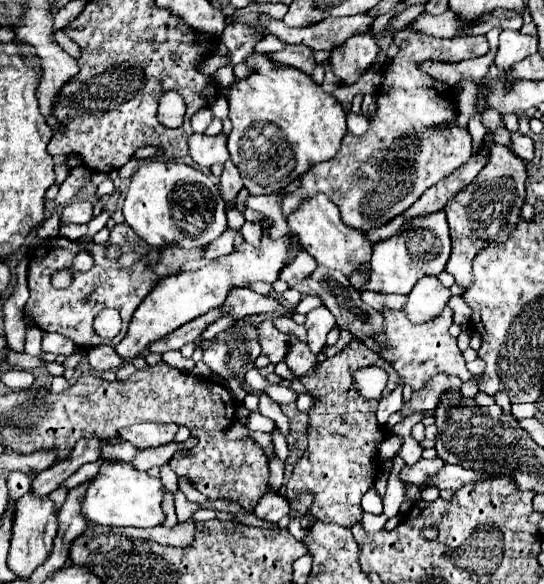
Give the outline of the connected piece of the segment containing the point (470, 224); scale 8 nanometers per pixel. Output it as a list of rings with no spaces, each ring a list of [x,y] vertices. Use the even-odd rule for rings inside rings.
[[[495,144],[489,162],[479,172],[479,176],[467,188],[463,188],[455,196],[455,200],[447,202],[445,212],[451,228],[451,256],[447,260],[445,272],[449,272],[455,278],[455,284],[459,284],[463,290],[471,288],[471,262],[477,256],[477,252],[491,242],[495,244],[509,240],[511,232],[515,230],[527,196],[525,178],[527,174],[523,160],[519,160],[507,146]]]

